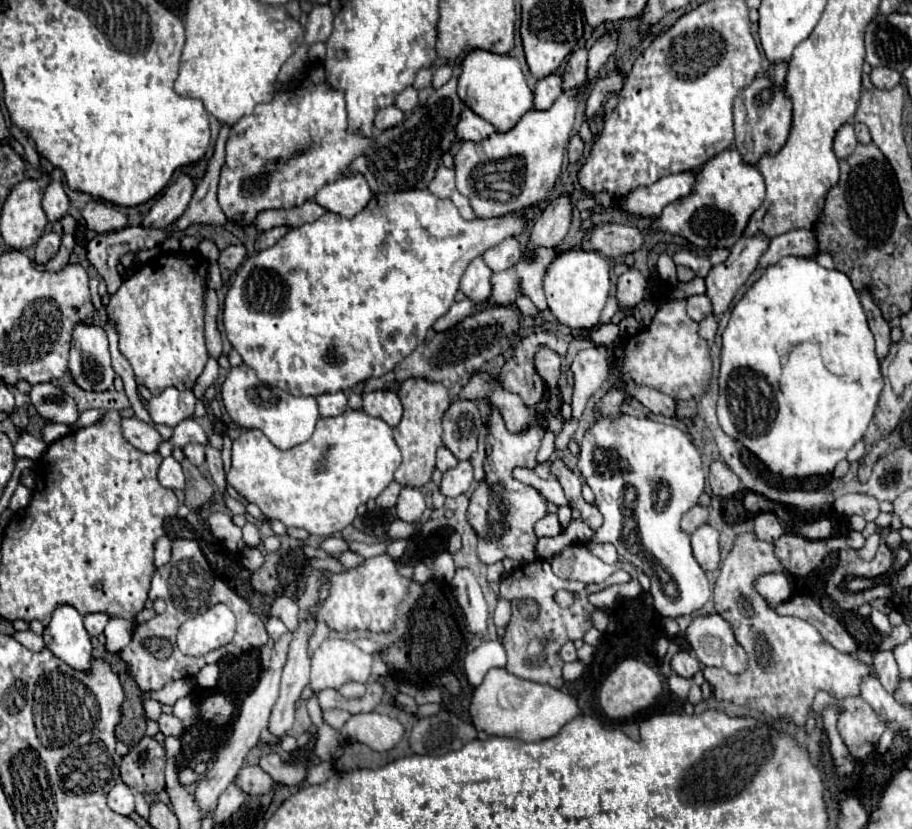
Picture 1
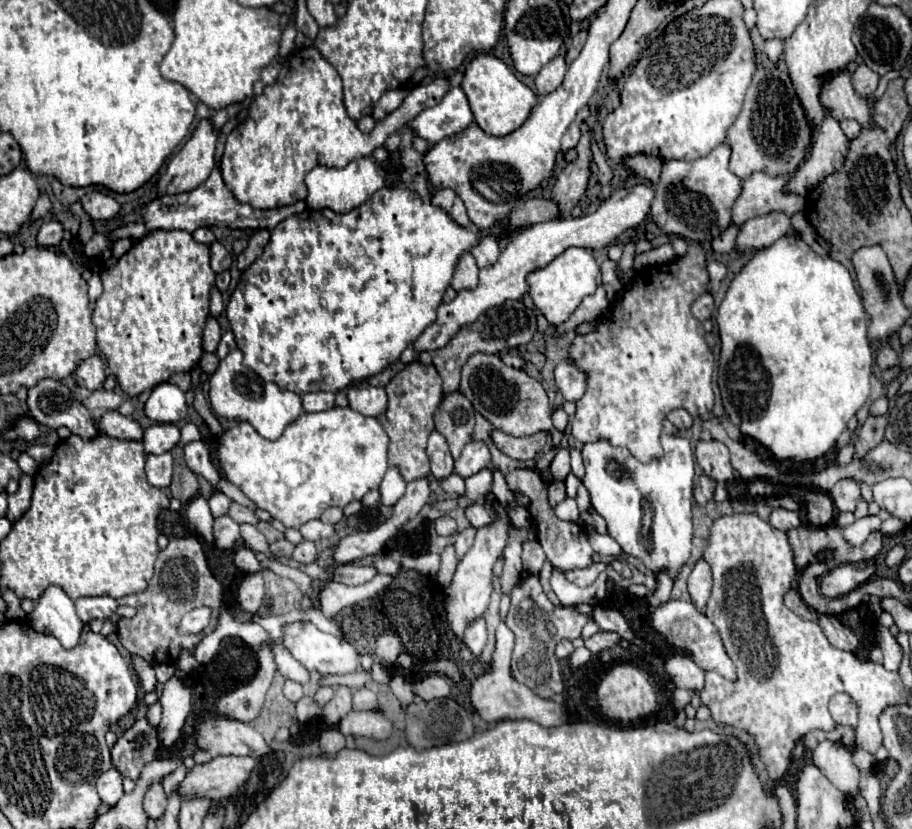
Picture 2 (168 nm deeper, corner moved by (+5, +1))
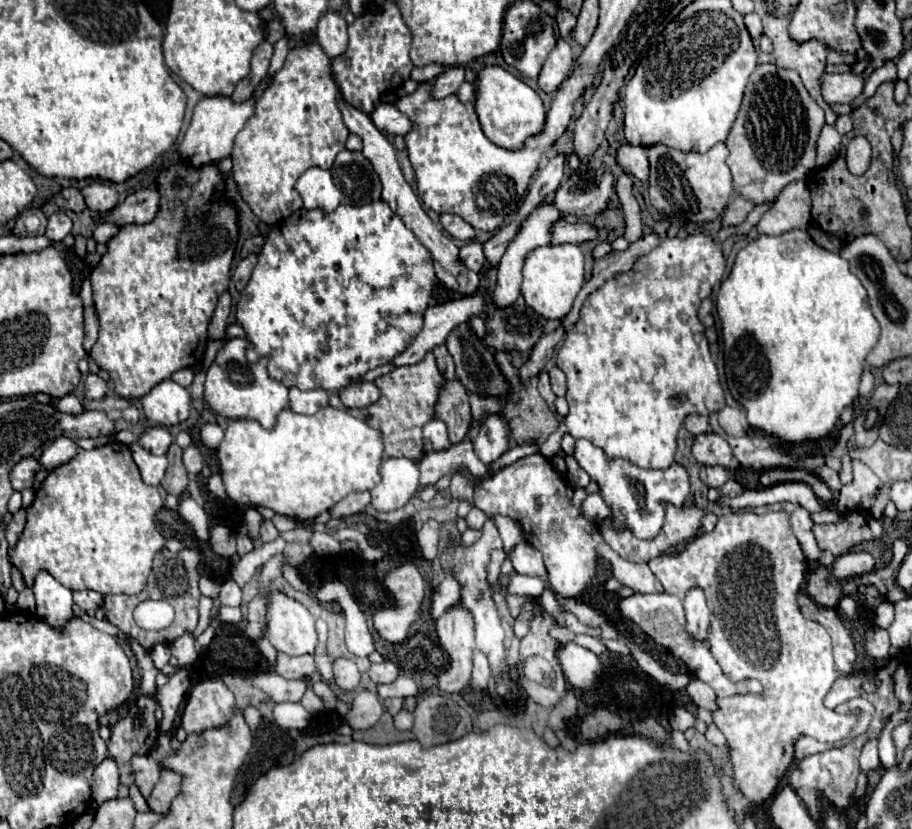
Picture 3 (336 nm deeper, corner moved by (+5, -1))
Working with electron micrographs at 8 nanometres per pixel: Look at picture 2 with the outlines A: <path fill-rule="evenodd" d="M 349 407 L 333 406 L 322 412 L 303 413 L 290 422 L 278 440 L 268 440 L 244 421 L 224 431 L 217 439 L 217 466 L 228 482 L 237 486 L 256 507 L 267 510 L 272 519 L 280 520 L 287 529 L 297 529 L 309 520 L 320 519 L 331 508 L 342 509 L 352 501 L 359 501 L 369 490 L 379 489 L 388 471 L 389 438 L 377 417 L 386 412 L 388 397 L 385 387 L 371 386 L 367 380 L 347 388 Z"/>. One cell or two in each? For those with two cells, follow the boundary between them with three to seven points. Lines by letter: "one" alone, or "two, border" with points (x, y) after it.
A: two, border (348, 407), (364, 415), (376, 417)

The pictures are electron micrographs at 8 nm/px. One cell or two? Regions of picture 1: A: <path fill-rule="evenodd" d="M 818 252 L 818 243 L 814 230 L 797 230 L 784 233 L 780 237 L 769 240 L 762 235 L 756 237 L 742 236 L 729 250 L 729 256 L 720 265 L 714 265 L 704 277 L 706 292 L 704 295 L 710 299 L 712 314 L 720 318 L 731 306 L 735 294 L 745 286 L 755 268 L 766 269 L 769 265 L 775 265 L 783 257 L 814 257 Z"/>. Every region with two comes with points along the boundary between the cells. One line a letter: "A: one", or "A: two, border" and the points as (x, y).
A: two, border (770, 240), (757, 261), (758, 267)

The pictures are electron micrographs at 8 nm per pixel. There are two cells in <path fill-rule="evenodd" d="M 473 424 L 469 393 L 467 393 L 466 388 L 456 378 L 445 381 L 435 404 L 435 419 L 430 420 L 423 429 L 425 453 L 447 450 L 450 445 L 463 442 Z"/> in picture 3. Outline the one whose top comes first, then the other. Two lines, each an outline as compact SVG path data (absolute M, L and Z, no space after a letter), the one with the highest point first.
M456 378L445 381L435 404L435 419L446 424L451 445L463 442L474 424L469 393Z
M432 419L423 429L425 453L447 450L451 443L447 426L438 419Z

